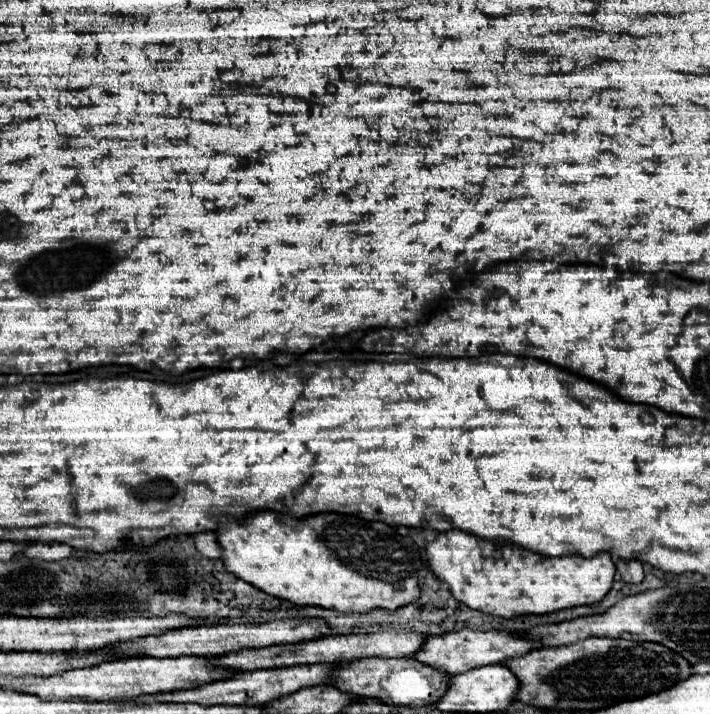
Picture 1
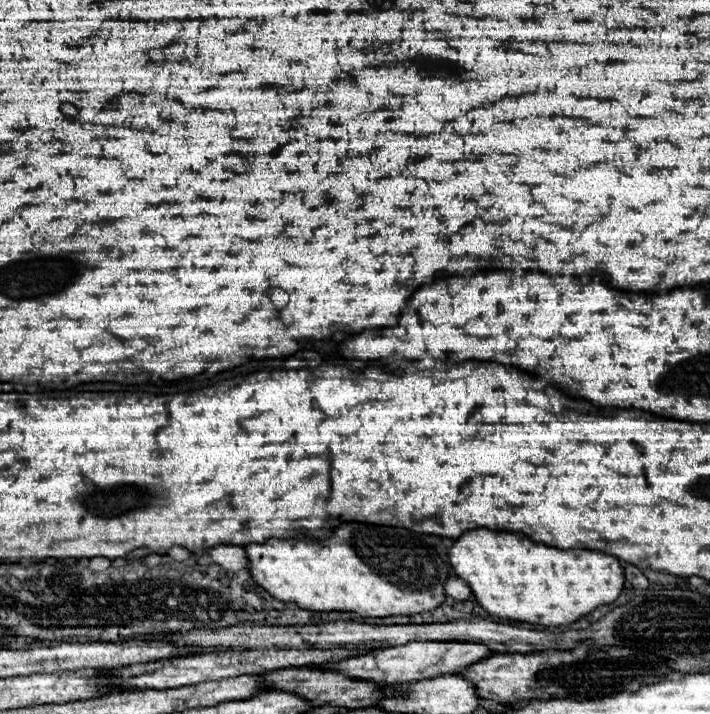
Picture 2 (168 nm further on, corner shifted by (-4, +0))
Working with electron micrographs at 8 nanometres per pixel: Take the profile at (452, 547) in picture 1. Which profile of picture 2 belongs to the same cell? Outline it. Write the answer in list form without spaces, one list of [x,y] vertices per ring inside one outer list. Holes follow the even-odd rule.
[[[465,532],[449,550],[449,562],[491,616],[541,626],[577,622],[597,606],[615,602],[625,584],[623,568],[611,554],[559,550],[513,532]]]

